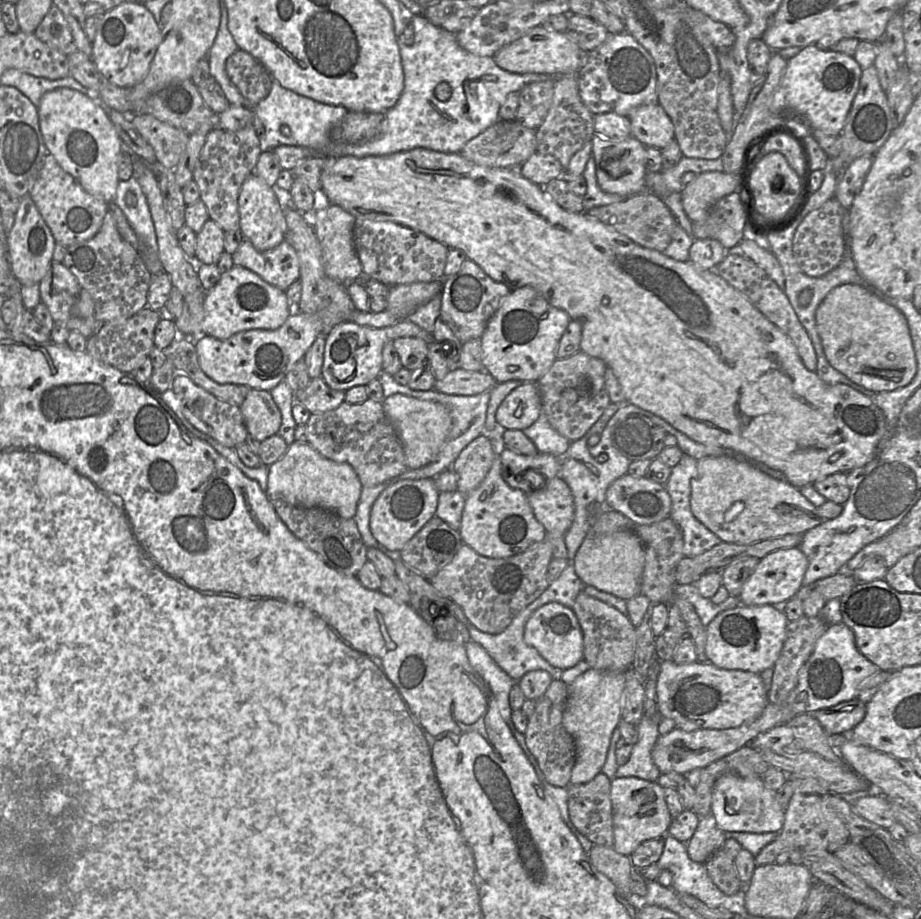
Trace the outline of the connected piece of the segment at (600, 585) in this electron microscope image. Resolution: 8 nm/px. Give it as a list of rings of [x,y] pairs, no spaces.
[[[614,509],[606,510],[596,520],[571,564],[584,585],[610,593],[624,600],[640,594],[645,564],[645,549],[640,538],[632,531],[633,522]]]

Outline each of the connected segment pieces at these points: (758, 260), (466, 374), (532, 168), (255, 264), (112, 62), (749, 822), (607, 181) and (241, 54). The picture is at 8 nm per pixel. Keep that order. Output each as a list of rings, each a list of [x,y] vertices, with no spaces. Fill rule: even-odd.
[[[743,238],[739,245],[726,250],[726,253],[744,255],[762,268],[767,275],[784,289],[784,274],[777,258],[755,238]]]
[[[453,366],[443,379],[436,380],[433,389],[446,394],[472,396],[489,391],[496,384],[486,371],[468,371]]]
[[[535,152],[521,165],[521,175],[540,187],[562,177],[565,171],[554,156],[539,152]]]
[[[243,239],[237,250],[232,254],[233,265],[245,267],[269,284],[286,291],[296,280],[300,279],[300,262],[293,246],[285,239],[278,246],[266,251],[259,251],[252,243]]]
[[[126,2],[101,16],[90,58],[108,82],[119,87],[131,87],[146,76],[161,41],[162,28],[153,14],[143,3]]]
[[[734,773],[720,776],[713,789],[711,813],[717,825],[726,833],[742,832],[777,832],[785,821],[785,808],[778,800],[778,793],[768,788],[763,777],[743,777]]]
[[[594,133],[592,157],[596,165],[596,177],[599,187],[607,193],[630,197],[646,190],[646,146],[634,137],[623,140],[609,140]]]
[[[241,49],[227,58],[225,70],[230,81],[247,101],[247,108],[254,108],[264,99],[274,81],[258,60]]]

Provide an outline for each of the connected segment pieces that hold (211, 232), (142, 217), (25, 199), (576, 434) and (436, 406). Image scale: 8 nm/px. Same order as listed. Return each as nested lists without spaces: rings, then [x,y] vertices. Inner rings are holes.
[[[208,219],[196,234],[195,258],[200,264],[217,264],[224,251],[224,230]]]
[[[132,176],[125,181],[119,180],[114,204],[122,210],[136,233],[147,269],[152,275],[160,273],[163,269],[158,254],[154,223],[146,196],[135,177]]]
[[[28,194],[20,198],[13,227],[6,234],[9,266],[13,278],[20,286],[39,284],[52,262],[56,242],[51,230]]]
[[[582,351],[565,359],[556,359],[537,382],[542,410],[550,425],[569,441],[581,439],[611,403],[605,387],[607,365]]]
[[[403,394],[384,398],[382,406],[403,446],[407,469],[419,469],[434,461],[451,430],[452,419],[448,409],[441,403],[419,400]]]

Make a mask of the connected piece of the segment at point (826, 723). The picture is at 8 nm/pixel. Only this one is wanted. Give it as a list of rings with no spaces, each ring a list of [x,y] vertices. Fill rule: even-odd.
[[[851,699],[813,714],[828,735],[848,734],[865,717],[866,703]]]

